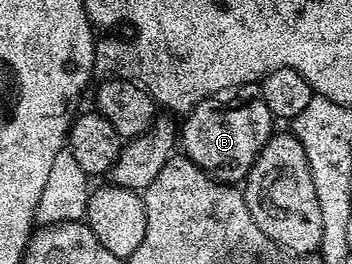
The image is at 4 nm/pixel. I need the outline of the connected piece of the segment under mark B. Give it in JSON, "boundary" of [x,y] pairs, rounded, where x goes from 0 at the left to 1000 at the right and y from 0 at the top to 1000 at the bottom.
{"boundary":[[[688,333],[682,352],[685,367],[662,367],[673,360],[651,360],[636,375],[616,360],[585,367],[580,383],[537,417],[523,447],[523,458],[528,455],[526,477],[514,473],[509,489],[509,549],[511,561],[526,561],[517,564],[523,591],[545,602],[597,670],[642,693],[693,689],[696,667],[713,648],[713,633],[736,587],[736,572],[747,572],[747,557],[781,500],[781,477],[776,477],[781,447],[759,405],[759,390],[747,390],[747,375],[736,360],[724,360],[716,333]]]}

